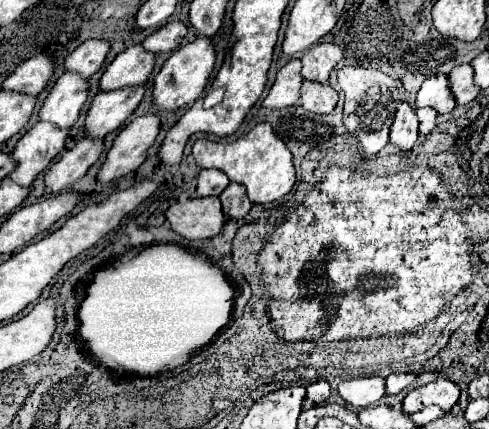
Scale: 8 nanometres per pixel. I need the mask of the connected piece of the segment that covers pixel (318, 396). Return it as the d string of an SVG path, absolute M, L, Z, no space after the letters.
M326 380L314 382L314 384L310 384L310 386L306 388L306 398L308 398L310 402L314 402L314 404L326 402L330 394L332 394L332 390L330 390L330 384L328 384Z

